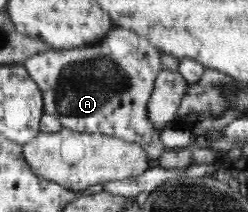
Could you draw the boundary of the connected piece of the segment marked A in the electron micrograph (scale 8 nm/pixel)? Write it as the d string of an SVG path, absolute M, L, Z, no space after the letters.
M124 27L110 28L108 34L93 46L74 49L52 48L31 55L22 64L42 92L44 114L58 118L63 128L80 133L106 134L128 143L155 143L161 138L161 131L154 128L146 113L146 103L162 70L162 51L146 38Z

